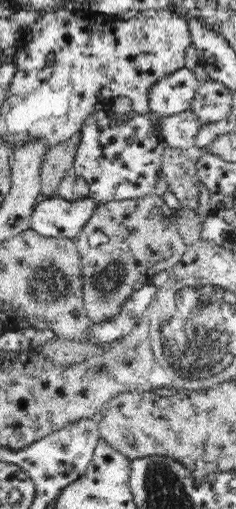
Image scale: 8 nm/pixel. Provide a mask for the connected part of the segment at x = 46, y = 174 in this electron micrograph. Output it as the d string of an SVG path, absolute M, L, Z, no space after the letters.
M76 133L66 142L50 148L41 165L41 194L47 198L57 197L61 181L73 169L80 135Z

